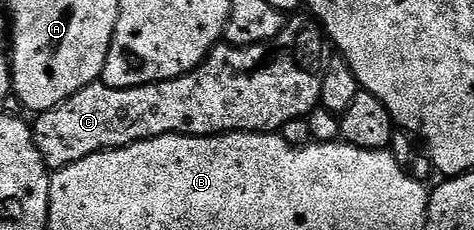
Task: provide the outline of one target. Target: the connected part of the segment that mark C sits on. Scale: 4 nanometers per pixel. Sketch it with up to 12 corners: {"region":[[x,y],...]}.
{"region":[[290,16],[197,68],[83,87],[31,128],[56,171],[168,133],[271,133],[321,100],[327,38]]}

